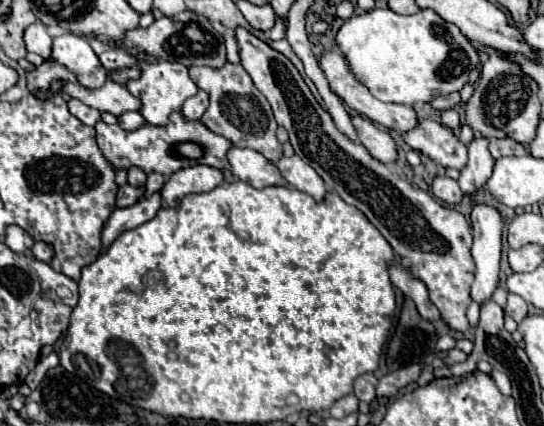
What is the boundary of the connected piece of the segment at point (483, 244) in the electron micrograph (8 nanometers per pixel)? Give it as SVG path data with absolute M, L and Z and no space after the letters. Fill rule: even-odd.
M475 206L471 212L473 224L473 260L475 282L471 286L471 300L477 304L491 298L499 284L501 260L501 216L491 206Z

